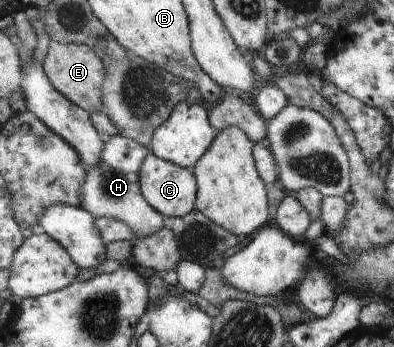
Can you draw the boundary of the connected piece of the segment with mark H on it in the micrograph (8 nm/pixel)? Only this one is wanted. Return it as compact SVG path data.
M118 135L105 138L103 143L103 161L97 167L88 167L87 181L83 185L83 208L96 218L109 217L125 223L137 241L145 239L151 233L157 233L165 225L165 217L149 205L141 194L139 171L145 157L151 152L137 141Z

